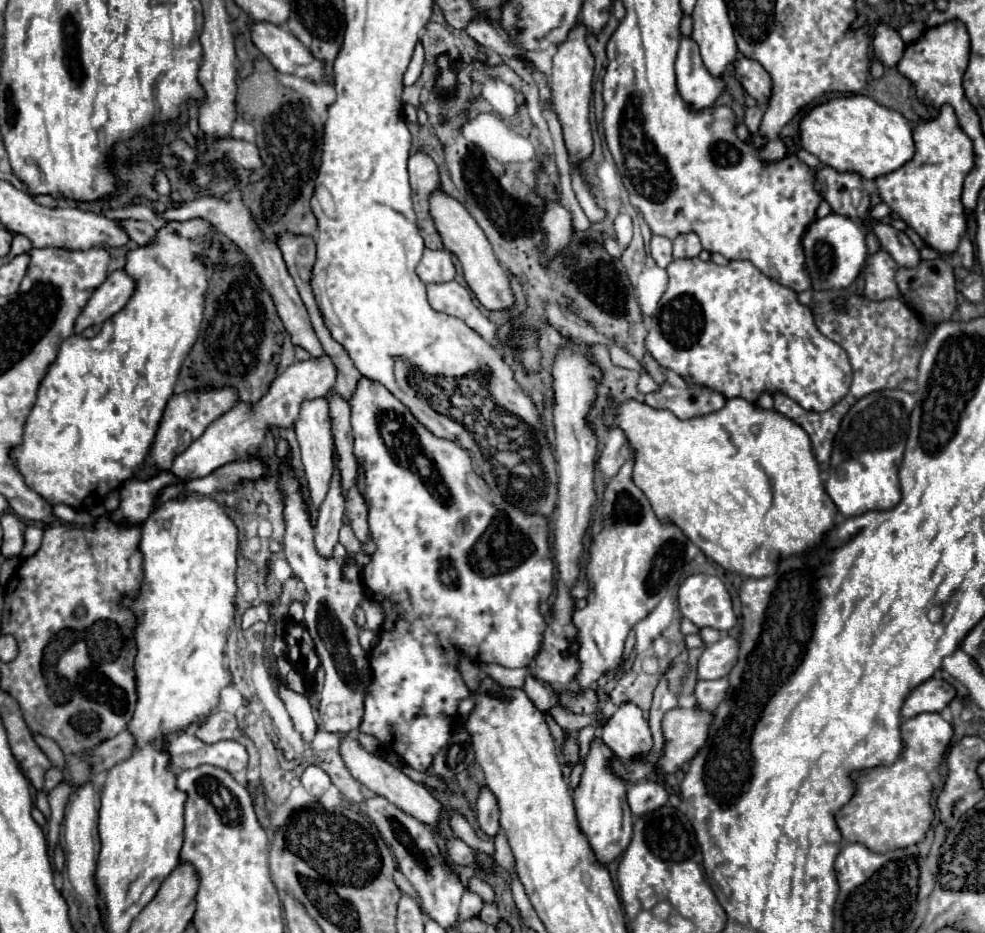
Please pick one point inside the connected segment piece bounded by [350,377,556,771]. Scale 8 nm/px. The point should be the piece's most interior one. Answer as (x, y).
(457, 566)

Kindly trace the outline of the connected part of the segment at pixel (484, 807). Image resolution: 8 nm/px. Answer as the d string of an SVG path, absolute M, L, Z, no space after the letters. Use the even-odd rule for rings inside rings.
M488 789L480 791L478 803L476 803L476 811L478 811L480 829L488 837L496 837L498 831L500 831L500 809L498 809L496 797Z

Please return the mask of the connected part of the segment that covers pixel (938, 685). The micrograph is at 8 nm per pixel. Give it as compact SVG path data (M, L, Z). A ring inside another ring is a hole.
M928 679L922 685L918 685L908 699L902 705L900 715L904 719L914 717L924 711L942 711L952 699L956 697L956 691L952 685L948 685L944 679Z

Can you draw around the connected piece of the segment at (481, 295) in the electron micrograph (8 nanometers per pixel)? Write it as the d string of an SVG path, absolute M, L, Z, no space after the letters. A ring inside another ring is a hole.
M444 189L432 191L428 197L428 203L430 203L430 217L434 221L434 227L444 247L460 259L466 283L472 289L472 293L478 297L478 301L486 309L502 309L502 307L512 305L514 297L510 291L510 277L504 271L504 267L498 263L498 259L494 257L484 231L474 221L474 217L468 213L468 209L460 201L456 201L452 195L448 195Z

